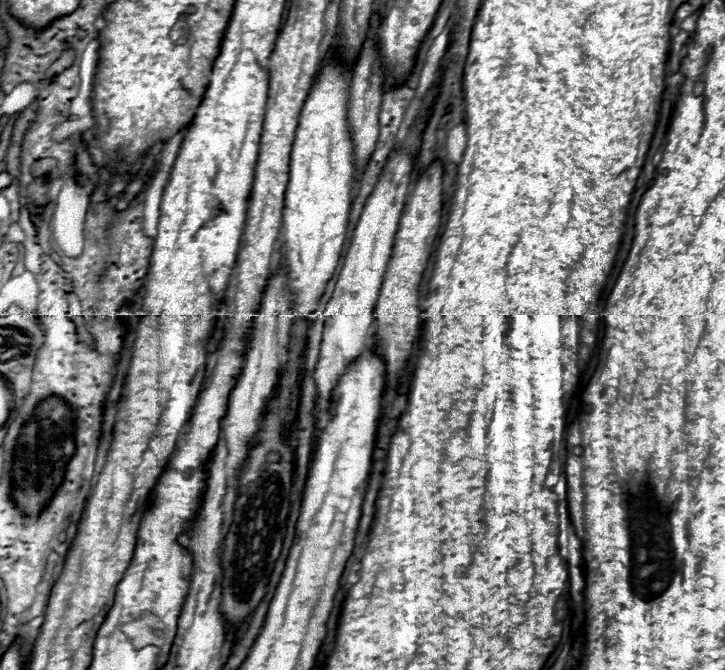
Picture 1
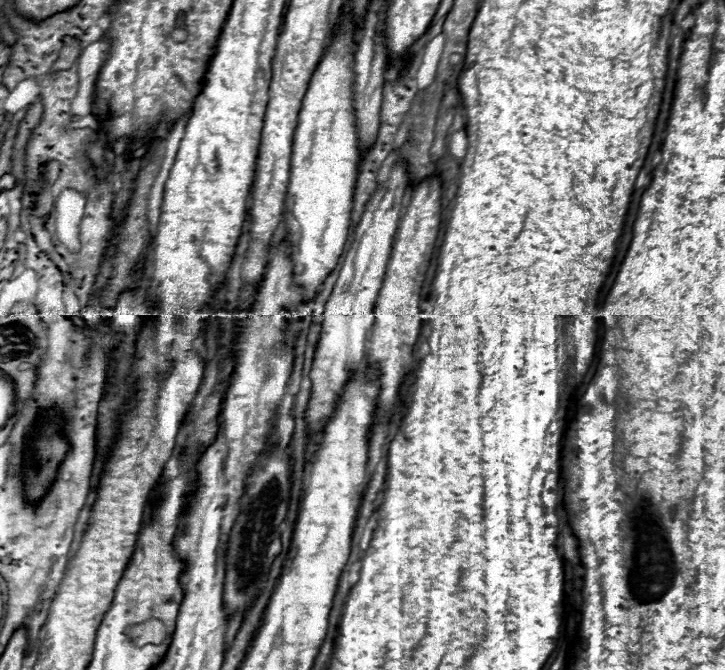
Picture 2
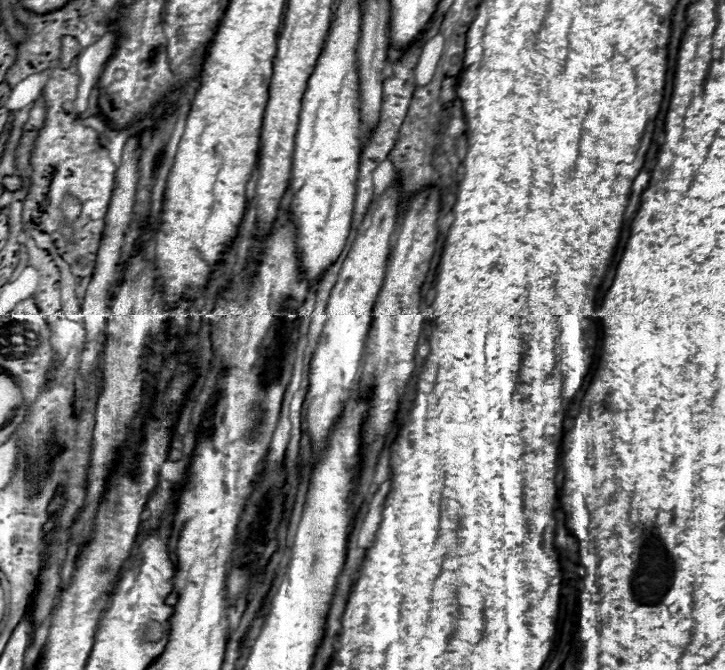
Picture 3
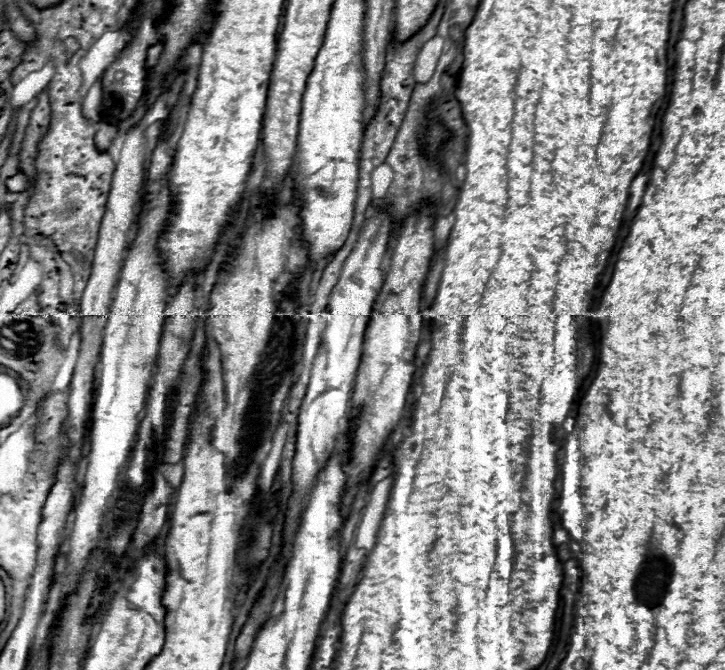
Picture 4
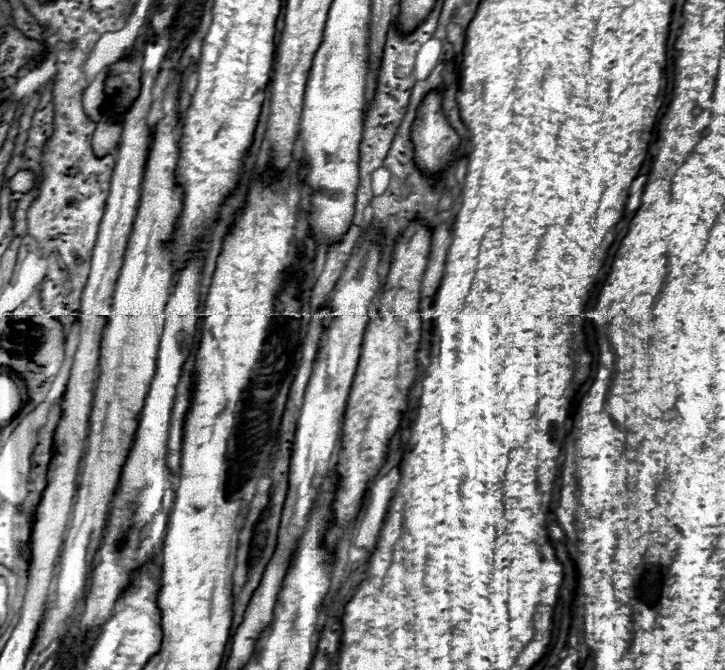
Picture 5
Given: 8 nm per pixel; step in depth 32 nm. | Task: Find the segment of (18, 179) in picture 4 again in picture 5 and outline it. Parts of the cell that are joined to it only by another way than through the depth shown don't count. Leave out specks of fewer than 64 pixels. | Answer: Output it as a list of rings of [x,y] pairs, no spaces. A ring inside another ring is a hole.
[[[20,170],[16,176],[8,180],[8,186],[12,192],[30,192],[36,186],[36,174],[32,170]]]

